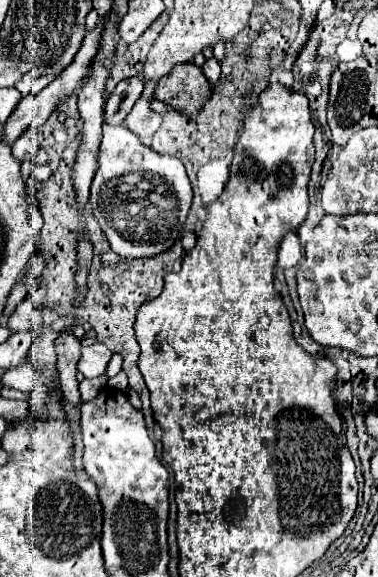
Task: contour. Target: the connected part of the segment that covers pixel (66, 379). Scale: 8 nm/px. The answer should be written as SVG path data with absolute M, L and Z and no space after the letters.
M61 331L59 337L55 339L55 353L57 353L57 369L59 369L63 395L69 403L77 405L81 399L75 375L77 375L77 361L81 355L81 343L73 333Z

